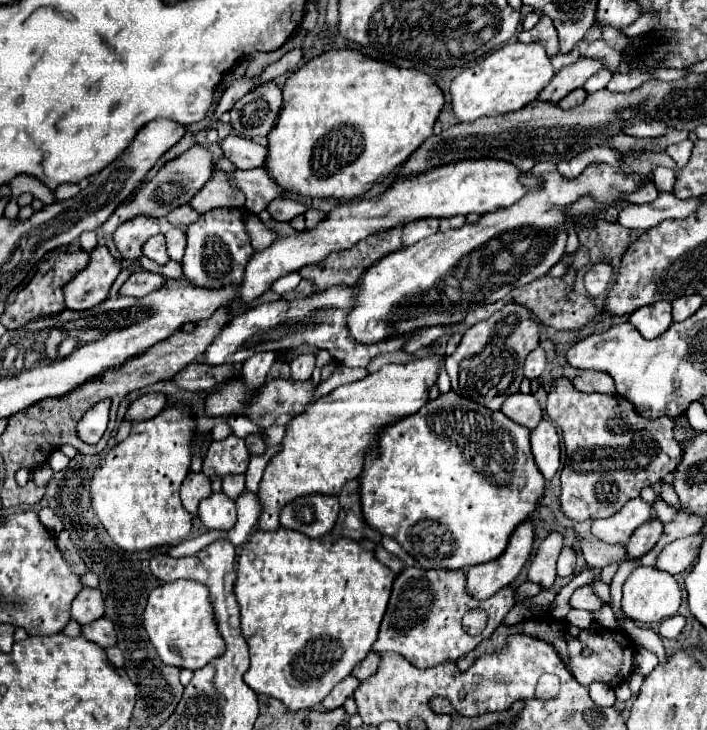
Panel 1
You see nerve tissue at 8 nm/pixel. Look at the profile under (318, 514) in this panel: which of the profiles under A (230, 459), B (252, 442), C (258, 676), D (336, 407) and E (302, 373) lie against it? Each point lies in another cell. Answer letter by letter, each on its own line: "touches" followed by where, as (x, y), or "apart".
A: apart
B: apart
C: touches (304, 533)
D: touches (310, 495)
E: apart

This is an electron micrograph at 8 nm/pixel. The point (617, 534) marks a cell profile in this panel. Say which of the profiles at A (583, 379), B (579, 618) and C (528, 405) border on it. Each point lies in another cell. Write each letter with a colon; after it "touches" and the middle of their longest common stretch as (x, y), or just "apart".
A: apart
B: apart
C: apart

